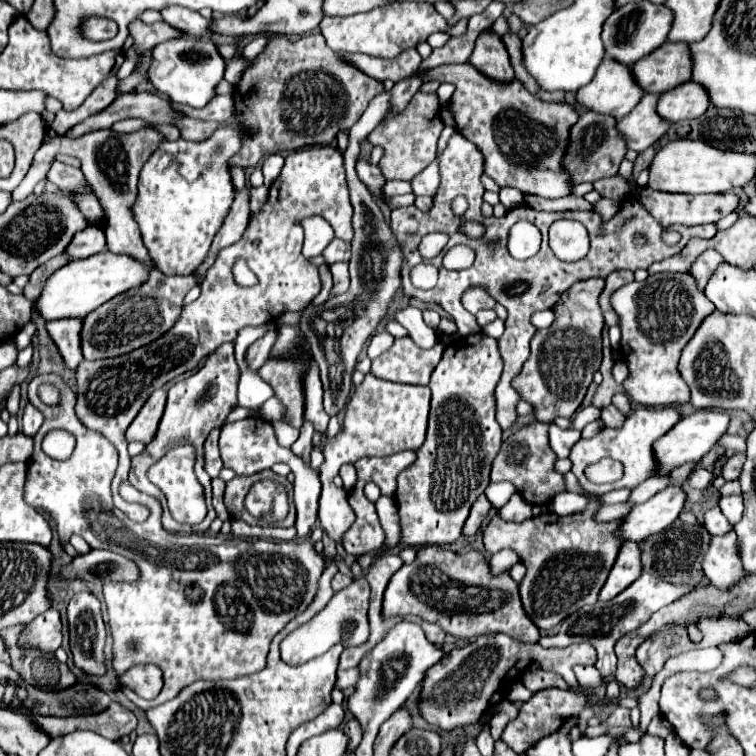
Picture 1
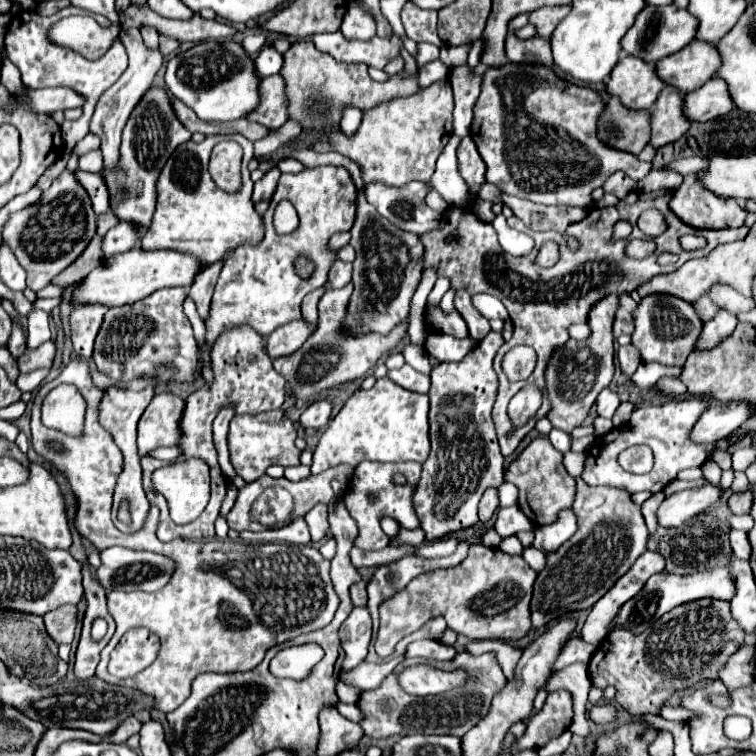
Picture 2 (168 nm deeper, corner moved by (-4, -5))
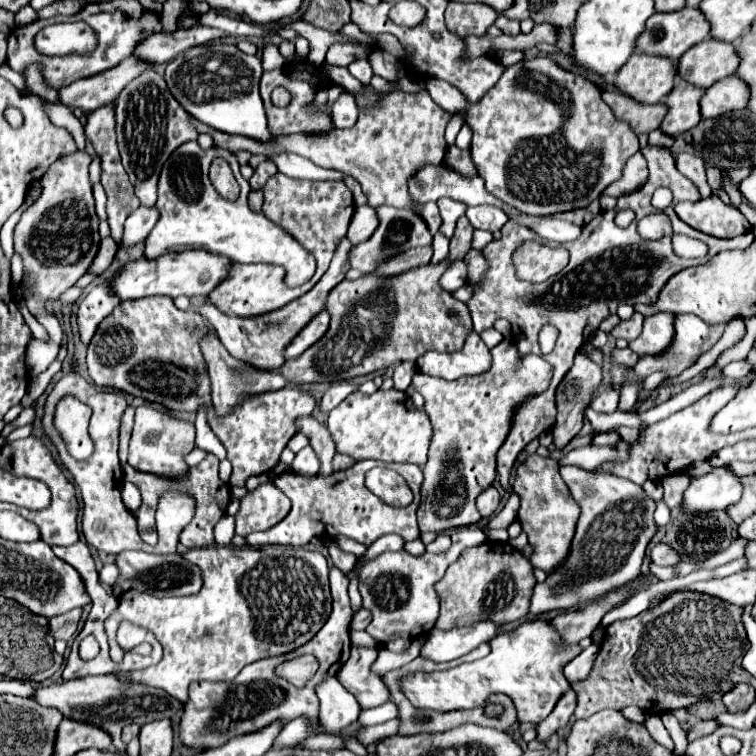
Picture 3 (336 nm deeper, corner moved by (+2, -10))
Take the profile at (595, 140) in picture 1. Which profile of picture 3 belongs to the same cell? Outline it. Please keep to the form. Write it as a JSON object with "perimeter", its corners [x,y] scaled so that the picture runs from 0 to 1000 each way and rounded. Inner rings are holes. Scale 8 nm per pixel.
{"perimeter":[[[799,120],[796,131],[807,139],[807,144],[817,157],[833,163],[841,179],[860,176],[862,171],[873,168],[878,149],[884,149],[881,136],[868,136],[868,139],[841,136],[841,131],[831,131],[831,126],[820,120]]]}

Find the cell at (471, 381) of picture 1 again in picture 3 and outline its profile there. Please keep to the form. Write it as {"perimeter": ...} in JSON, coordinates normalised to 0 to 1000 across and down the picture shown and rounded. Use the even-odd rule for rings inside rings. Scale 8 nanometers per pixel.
{"perimeter":[[[667,448],[656,456],[651,475],[648,491],[595,507],[561,493],[545,499],[545,512],[563,528],[561,544],[574,565],[566,612],[561,615],[558,665],[553,673],[558,705],[619,697],[638,687],[630,673],[630,657],[656,634],[656,597],[672,578],[677,549],[696,528],[714,522],[728,509],[730,483],[712,470],[688,470],[680,448]]]}

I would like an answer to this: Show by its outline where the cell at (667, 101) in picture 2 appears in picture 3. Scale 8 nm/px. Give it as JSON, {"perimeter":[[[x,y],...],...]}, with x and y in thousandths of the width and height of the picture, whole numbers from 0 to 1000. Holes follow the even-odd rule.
{"perimeter":[[[897,104],[894,115],[884,123],[881,136],[886,142],[884,152],[878,155],[873,171],[889,181],[921,168],[926,163],[926,131],[934,123],[929,115],[915,115],[915,110]]]}

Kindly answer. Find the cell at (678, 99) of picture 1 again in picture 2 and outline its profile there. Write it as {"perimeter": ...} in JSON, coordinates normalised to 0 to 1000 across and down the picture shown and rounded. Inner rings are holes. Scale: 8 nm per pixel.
{"perimeter":[[[950,101],[939,103],[929,116],[905,124],[905,153],[915,161],[937,161],[971,143],[960,108]]]}

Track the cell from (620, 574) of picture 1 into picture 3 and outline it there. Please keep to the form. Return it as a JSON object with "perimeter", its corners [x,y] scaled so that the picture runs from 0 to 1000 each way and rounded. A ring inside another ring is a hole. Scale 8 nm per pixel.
{"perimeter":[[[870,718],[862,726],[862,745],[868,747],[894,747],[899,745],[899,734],[894,734],[894,729],[889,729],[889,724],[884,724],[881,718]]]}

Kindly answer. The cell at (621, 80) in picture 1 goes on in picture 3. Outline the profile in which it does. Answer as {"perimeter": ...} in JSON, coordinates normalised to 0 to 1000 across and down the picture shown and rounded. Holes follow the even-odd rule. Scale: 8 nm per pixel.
{"perimeter":[[[839,70],[815,102],[815,115],[849,134],[873,136],[892,115],[894,83],[881,75]]]}

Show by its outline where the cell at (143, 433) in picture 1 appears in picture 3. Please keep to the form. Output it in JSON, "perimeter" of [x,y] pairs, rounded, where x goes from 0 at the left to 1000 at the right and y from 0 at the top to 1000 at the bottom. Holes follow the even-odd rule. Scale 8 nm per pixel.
{"perimeter":[[[183,538],[177,570],[172,581],[169,612],[188,626],[201,626],[220,634],[235,634],[251,623],[243,604],[257,594],[257,578],[259,578],[259,570],[254,560],[230,554],[204,538]]]}

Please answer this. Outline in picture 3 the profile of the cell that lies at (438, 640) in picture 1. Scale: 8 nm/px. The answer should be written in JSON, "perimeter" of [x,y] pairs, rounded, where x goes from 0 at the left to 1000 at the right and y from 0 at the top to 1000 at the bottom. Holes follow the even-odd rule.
{"perimeter":[[[614,697],[603,705],[598,705],[598,724],[587,731],[566,731],[548,737],[537,729],[524,731],[505,731],[497,739],[479,742],[474,737],[474,779],[481,795],[481,803],[492,811],[492,824],[487,827],[487,837],[492,837],[505,853],[511,853],[516,845],[532,840],[532,845],[548,845],[561,837],[569,837],[574,832],[574,824],[582,811],[582,792],[574,782],[574,774],[587,763],[595,745],[601,745],[614,726],[630,724],[643,716],[643,708],[638,700]]]}

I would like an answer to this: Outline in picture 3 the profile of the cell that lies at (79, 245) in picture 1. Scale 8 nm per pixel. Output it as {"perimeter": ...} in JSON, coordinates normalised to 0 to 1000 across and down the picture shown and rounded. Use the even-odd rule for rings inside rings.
{"perimeter":[[[183,274],[164,298],[164,319],[161,324],[177,324],[183,319],[190,319],[196,308],[204,303],[212,282],[206,274]]]}

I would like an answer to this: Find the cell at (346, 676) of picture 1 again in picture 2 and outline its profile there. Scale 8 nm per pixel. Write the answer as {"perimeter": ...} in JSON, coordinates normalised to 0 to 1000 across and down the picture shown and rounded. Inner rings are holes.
{"perimeter":[[[532,868],[529,870],[521,870],[516,876],[503,876],[503,878],[489,878],[489,876],[479,876],[474,878],[468,886],[458,886],[450,892],[450,899],[468,907],[468,910],[476,910],[476,913],[495,913],[505,905],[505,899],[532,876]]]}

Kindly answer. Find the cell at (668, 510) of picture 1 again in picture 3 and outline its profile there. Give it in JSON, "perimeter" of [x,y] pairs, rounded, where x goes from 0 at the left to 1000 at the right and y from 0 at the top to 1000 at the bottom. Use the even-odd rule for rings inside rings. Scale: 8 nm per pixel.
{"perimeter":[[[960,618],[942,620],[939,626],[915,634],[905,652],[902,673],[910,679],[960,673],[981,657],[981,639],[974,626]]]}

